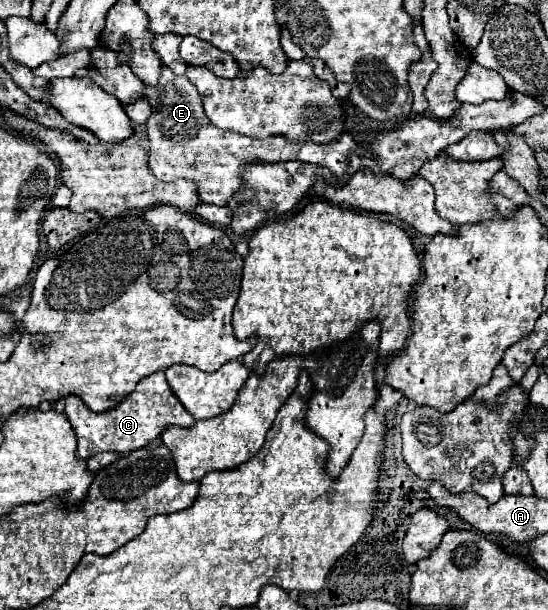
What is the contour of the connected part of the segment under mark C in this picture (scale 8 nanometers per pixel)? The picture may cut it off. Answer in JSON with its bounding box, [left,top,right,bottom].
[66,372,194,458]

